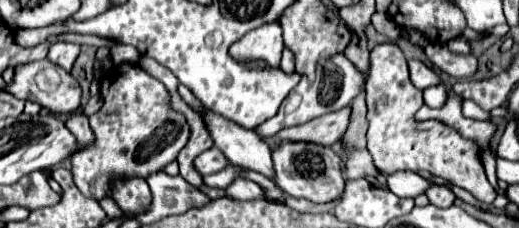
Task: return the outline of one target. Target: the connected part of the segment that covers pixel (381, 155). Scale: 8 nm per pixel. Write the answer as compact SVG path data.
M395 41L377 43L369 53L369 69L365 79L367 93L367 151L373 157L375 167L391 175L401 169L411 171L429 171L437 177L447 179L449 183L467 189L473 197L483 203L493 203L497 197L497 189L489 185L485 177L483 163L479 159L479 151L475 143L469 139L461 139L457 131L447 127L441 121L415 121L415 111L423 105L423 95L409 81L407 61Z

